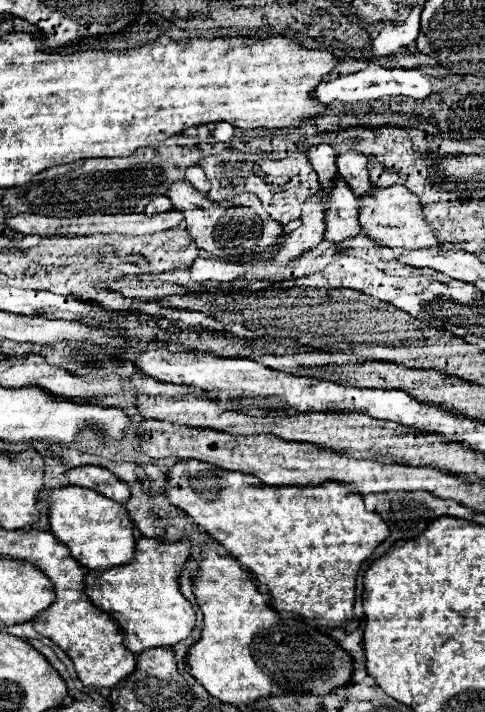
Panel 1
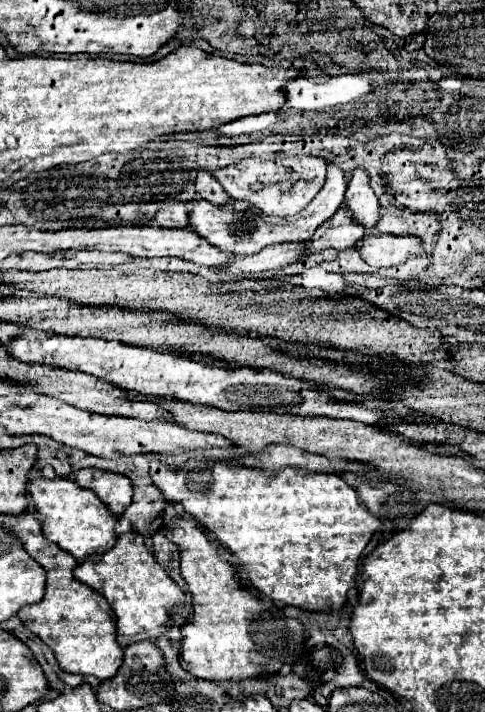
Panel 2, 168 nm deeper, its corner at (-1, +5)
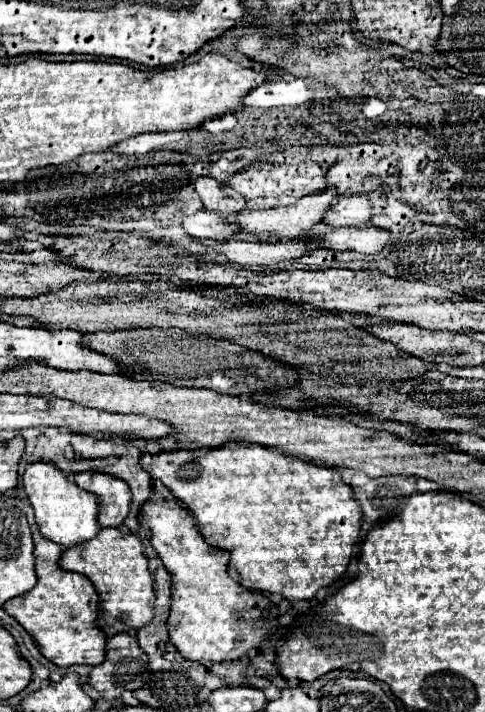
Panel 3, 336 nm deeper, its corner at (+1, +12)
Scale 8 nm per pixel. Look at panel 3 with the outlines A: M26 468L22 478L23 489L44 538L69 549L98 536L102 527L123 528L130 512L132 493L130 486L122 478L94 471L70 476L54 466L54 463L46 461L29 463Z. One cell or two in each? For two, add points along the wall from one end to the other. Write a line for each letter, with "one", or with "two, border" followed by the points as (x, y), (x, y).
A: two, border (73, 476), (79, 487), (90, 491), (96, 497), (96, 521), (102, 526)

